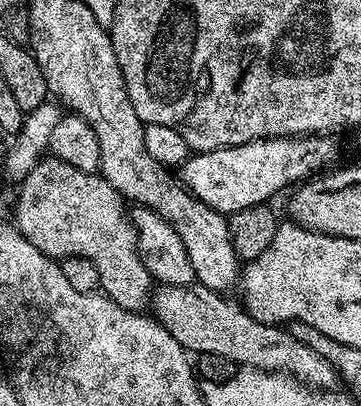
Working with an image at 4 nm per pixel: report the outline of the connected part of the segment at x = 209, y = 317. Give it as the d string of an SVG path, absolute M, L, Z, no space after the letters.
M194 281L185 287L165 285L154 290L151 296L151 311L157 322L167 329L167 333L171 333L171 337L175 337L175 341L179 341L179 345L190 353L219 353L219 357L231 357L231 361L245 369L288 373L306 387L314 389L333 389L338 386L339 374L329 360L312 351L306 343L302 343L292 330L281 325L255 321L244 306L234 303L222 292L212 291Z

